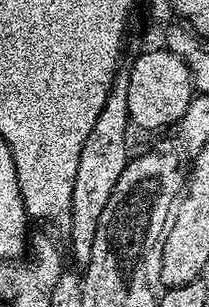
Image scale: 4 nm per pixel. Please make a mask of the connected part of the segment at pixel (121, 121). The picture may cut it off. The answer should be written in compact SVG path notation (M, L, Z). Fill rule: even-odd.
M118 71L107 94L107 102L103 102L103 110L99 110L99 118L95 118L95 126L91 126L91 134L87 134L87 142L83 142L83 150L79 154L79 170L75 170L75 190L71 190L73 221L67 240L74 258L81 260L80 262L88 262L91 258L91 246L95 246L95 230L99 230L99 214L103 214L103 206L107 206L107 198L111 198L111 190L115 190L119 174L123 174L131 159L131 121L127 110L128 81L128 71Z

